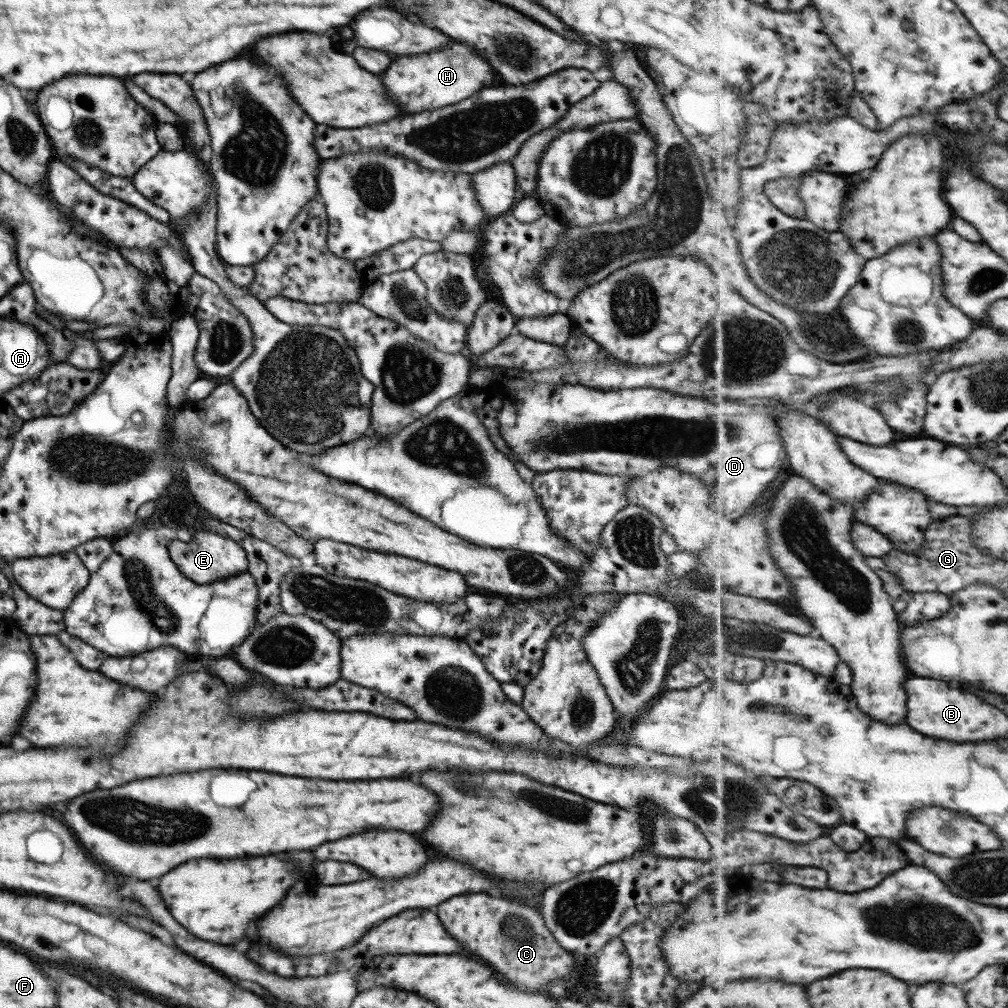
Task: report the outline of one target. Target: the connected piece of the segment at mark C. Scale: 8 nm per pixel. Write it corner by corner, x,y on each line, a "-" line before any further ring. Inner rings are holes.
487,894
457,895
437,906
437,918
463,950
473,950
471,954
495,966
493,972
515,988
547,993
547,982
561,980
567,984
569,976
575,972
576,956
555,942
532,904
529,908
517,900
505,902
-
501,922
507,922
507,928
501,928

